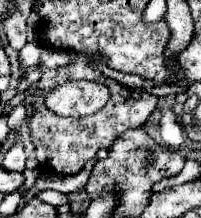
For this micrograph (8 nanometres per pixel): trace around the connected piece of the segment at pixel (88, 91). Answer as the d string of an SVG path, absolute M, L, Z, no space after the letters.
M67 82L45 98L47 108L60 116L84 118L99 111L109 100L109 88L99 82Z

